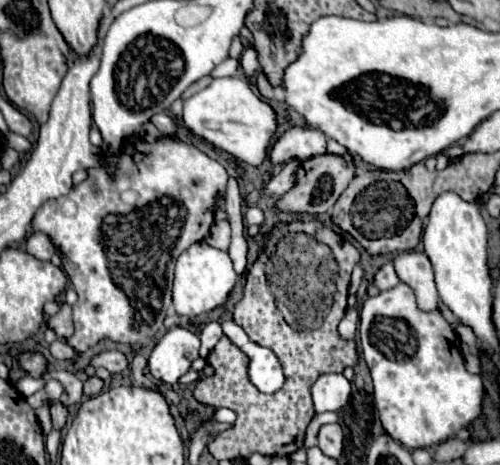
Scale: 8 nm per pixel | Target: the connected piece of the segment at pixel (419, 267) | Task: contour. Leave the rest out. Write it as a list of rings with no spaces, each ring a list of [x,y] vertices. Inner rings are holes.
[[[401,251],[393,259],[393,267],[399,275],[399,279],[415,291],[417,305],[427,311],[427,309],[437,309],[437,289],[435,289],[435,279],[433,279],[433,267],[431,261],[425,253],[421,251]]]

